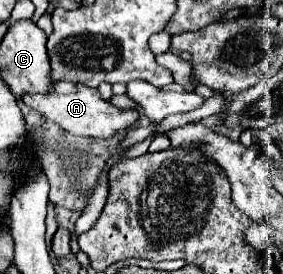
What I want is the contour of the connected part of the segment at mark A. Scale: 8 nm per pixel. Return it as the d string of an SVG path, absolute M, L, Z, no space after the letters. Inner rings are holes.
M58 81L54 85L54 93L46 93L46 95L24 95L22 101L40 111L44 117L48 117L50 121L58 123L62 129L66 129L72 135L80 135L80 137L96 137L96 139L112 139L116 133L130 129L138 119L140 113L136 109L130 111L122 111L116 109L110 101L104 101L98 93L98 89L90 89L86 85L80 83L68 83L68 81Z

